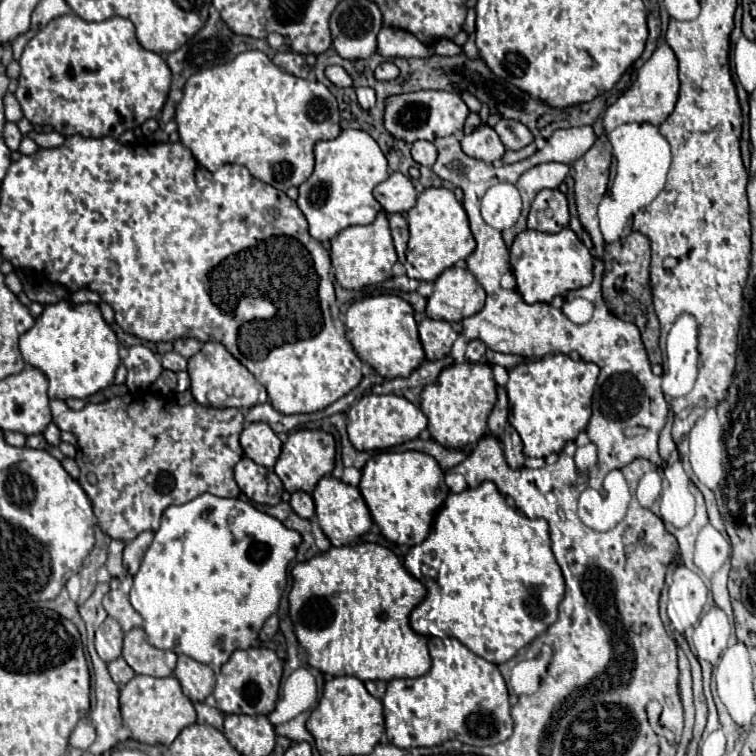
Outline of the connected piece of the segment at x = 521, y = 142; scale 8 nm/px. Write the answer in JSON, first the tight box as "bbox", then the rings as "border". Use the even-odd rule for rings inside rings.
{"bbox":[493,118,533,150],"border":[[[501,118],[493,130],[499,134],[501,142],[505,144],[505,148],[509,150],[521,150],[523,146],[531,144],[533,142],[533,136],[531,132],[527,130],[527,126],[523,126],[521,122],[511,122],[511,120],[505,120]]]}

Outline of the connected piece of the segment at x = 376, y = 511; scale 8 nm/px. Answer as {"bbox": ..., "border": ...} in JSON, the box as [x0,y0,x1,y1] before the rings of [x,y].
{"bbox":[359,452,449,546],"border":[[[381,452],[367,462],[361,474],[359,490],[371,510],[373,522],[381,528],[381,534],[387,540],[405,546],[423,542],[449,496],[445,474],[437,460],[425,452]]]}

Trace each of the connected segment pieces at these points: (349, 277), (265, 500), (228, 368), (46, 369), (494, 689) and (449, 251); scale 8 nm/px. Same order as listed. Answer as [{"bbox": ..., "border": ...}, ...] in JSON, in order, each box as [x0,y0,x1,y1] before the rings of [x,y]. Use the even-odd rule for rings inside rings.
[{"bbox":[331,212,397,290],"border":[[[379,212],[375,222],[367,226],[349,226],[345,228],[331,244],[331,262],[335,268],[337,282],[347,290],[359,290],[371,284],[379,284],[389,280],[391,268],[397,262],[391,230],[385,212]]]},{"bbox":[235,456,283,504],"border":[[[243,456],[235,466],[235,482],[247,494],[247,498],[257,504],[277,504],[283,494],[283,484],[281,484],[279,476],[273,470],[255,464],[247,456]],[[269,484],[273,484],[277,488],[277,492],[273,496],[269,496],[269,492],[267,492]]]},{"bbox":[187,342,267,408],"border":[[[205,342],[203,348],[189,360],[187,374],[191,378],[191,394],[193,394],[195,402],[199,402],[201,406],[205,406],[205,402],[207,402],[205,396],[207,396],[207,392],[211,388],[221,388],[227,394],[227,400],[223,404],[225,408],[251,408],[251,406],[257,406],[257,404],[267,402],[265,388],[219,342]]]},{"bbox":[19,302,119,400],"border":[[[57,302],[45,306],[43,314],[35,320],[35,326],[27,330],[19,340],[23,360],[47,374],[49,398],[67,400],[89,396],[105,390],[113,384],[115,370],[119,366],[119,340],[107,326],[97,304],[73,304]]]},{"bbox":[383,638,513,748],"border":[[[429,638],[429,654],[433,660],[433,666],[427,674],[419,678],[393,678],[387,684],[387,692],[383,696],[385,706],[385,732],[393,746],[397,748],[431,748],[439,746],[447,740],[459,740],[463,744],[471,746],[493,746],[499,742],[505,742],[513,732],[513,720],[511,720],[511,706],[507,696],[505,680],[499,672],[499,668],[481,656],[473,654],[467,646],[463,646],[455,638]]]},{"bbox":[405,188,475,282],"border":[[[425,188],[417,204],[407,212],[409,222],[409,246],[405,270],[409,278],[433,282],[445,268],[451,268],[457,260],[465,260],[475,250],[475,238],[469,230],[469,220],[463,204],[447,188]]]}]

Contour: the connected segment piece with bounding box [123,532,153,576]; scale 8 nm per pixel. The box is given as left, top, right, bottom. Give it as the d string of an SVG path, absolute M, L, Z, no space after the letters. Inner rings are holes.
M141 532L135 540L127 542L125 550L123 550L123 566L127 568L127 572L133 576L139 570L139 564L143 560L143 554L147 552L147 546L153 540L153 532Z

